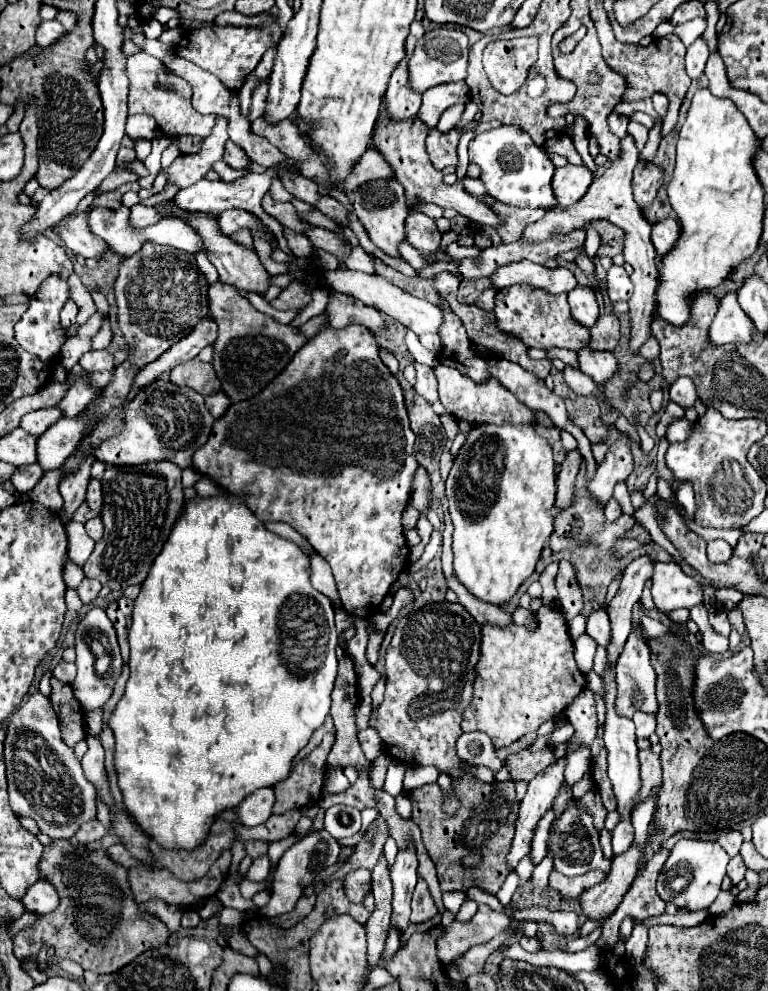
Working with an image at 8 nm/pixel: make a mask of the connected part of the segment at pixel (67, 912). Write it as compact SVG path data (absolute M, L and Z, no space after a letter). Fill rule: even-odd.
M55 840L51 846L45 846L39 870L41 878L49 880L57 888L61 904L55 912L41 916L35 926L15 936L13 952L19 960L37 956L41 944L47 944L55 948L55 954L59 958L75 960L83 970L111 974L129 964L137 954L149 948L163 946L167 942L167 926L159 918L137 910L127 882L127 868L111 862L105 848L89 852L81 844ZM95 898L109 898L113 900L113 904L117 902L117 906L103 910L95 906Z

